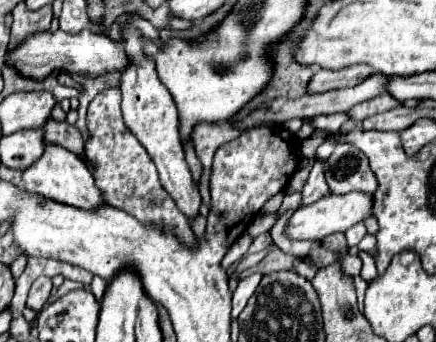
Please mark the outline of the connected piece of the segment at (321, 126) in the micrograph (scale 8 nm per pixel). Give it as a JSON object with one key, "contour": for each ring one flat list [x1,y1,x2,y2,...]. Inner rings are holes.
{"contour":[[328,114,328,116,316,116,316,118,304,118,304,122,310,122,316,130,332,130,336,132,344,122,348,120,346,114]]}

